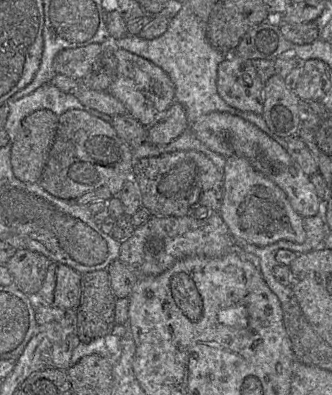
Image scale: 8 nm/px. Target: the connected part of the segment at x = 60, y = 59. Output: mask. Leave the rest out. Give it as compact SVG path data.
M98 43L64 49L55 56L53 62L54 69L58 74L81 81L90 71L103 49L104 46Z

